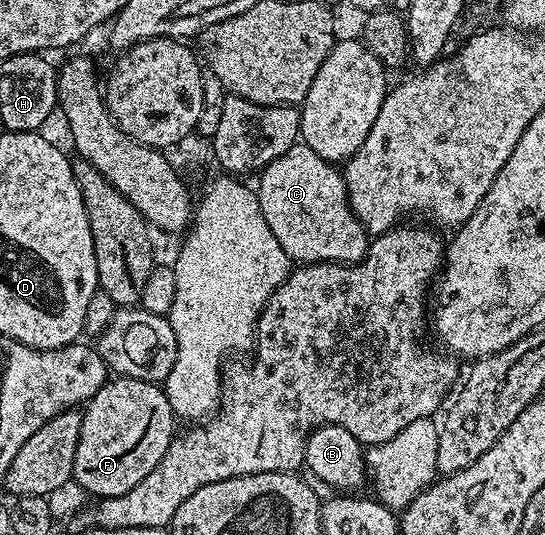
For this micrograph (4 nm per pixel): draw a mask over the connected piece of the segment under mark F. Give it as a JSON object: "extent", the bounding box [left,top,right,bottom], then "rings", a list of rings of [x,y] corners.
{"extent":[74,378,177,497],"rings":[[[112,378],[103,384],[102,389],[88,399],[82,412],[81,437],[77,441],[74,480],[83,486],[88,496],[117,497],[129,493],[165,457],[172,439],[177,434],[177,420],[169,405],[166,390],[158,383],[140,379]]]}

